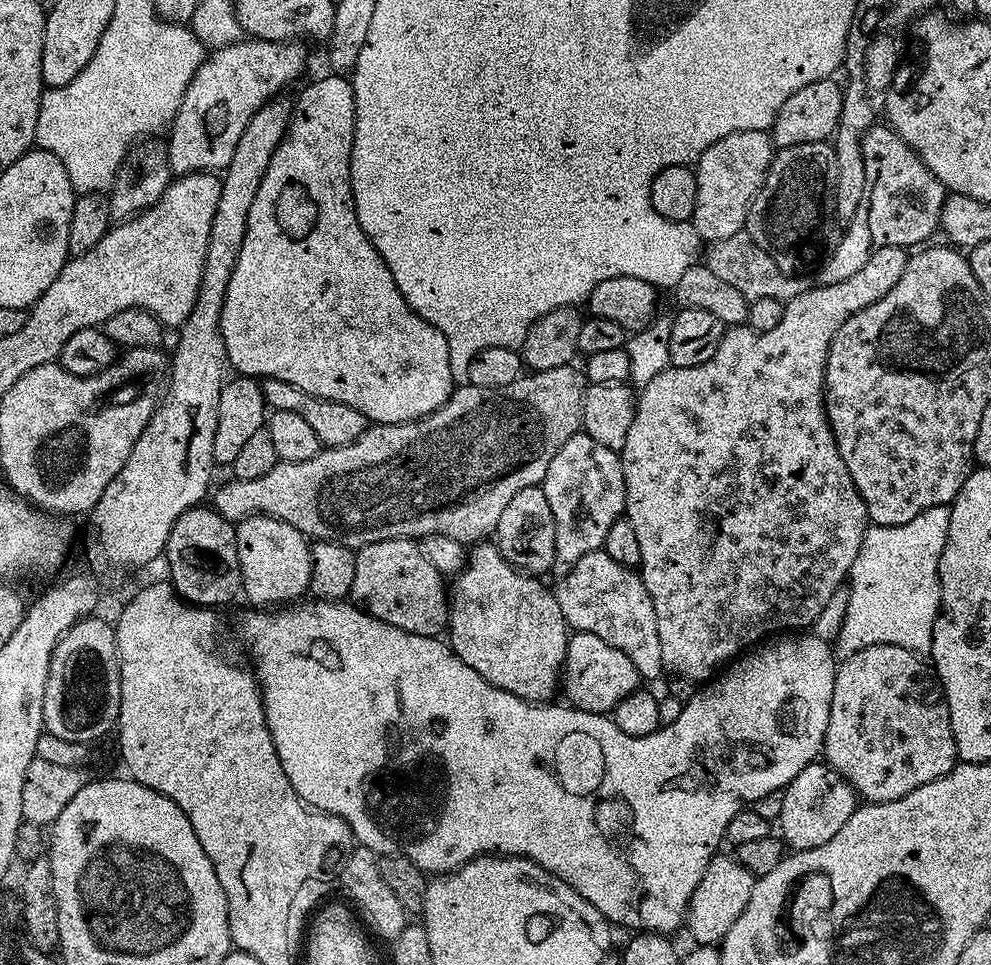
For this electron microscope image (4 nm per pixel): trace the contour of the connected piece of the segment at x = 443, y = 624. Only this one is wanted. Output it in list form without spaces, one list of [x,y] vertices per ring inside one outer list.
[[[390,538],[382,542],[370,542],[366,547],[359,549],[356,552],[351,599],[374,618],[390,626],[398,626],[398,630],[406,630],[410,634],[439,637],[448,626],[450,596],[446,591],[445,577],[441,576],[438,570],[434,570],[430,562],[426,562],[426,554],[422,554],[419,543],[412,538]]]

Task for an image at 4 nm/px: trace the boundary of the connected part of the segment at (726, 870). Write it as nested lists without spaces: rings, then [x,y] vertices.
[[[713,855],[688,903],[686,932],[696,939],[697,945],[716,946],[723,941],[730,926],[734,926],[736,919],[746,910],[746,902],[750,902],[750,894],[756,882],[757,877],[752,875],[749,868],[742,866],[735,855]]]

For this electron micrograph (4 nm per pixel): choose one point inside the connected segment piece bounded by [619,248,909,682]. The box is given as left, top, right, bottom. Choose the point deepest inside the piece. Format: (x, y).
(748, 520)

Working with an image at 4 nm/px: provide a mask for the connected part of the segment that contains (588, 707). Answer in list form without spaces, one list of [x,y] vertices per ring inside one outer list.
[[[573,631],[568,638],[564,671],[562,673],[562,692],[568,695],[567,703],[584,712],[611,713],[630,693],[641,687],[642,677],[634,670],[634,662],[622,654],[610,642],[602,642],[598,634]]]

